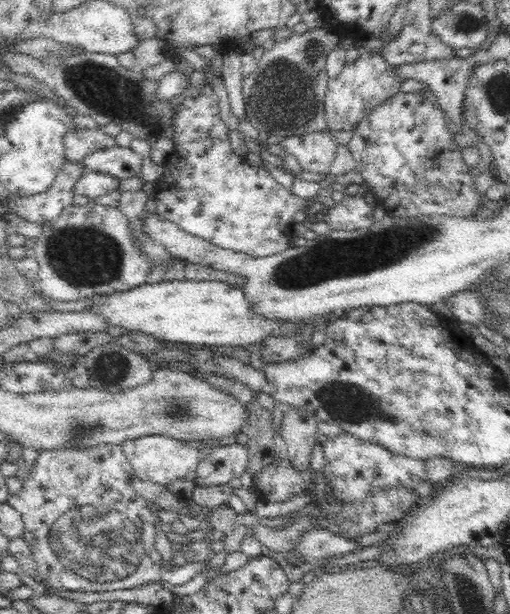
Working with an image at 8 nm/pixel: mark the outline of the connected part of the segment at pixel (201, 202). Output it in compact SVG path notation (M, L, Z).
M205 85L203 91L199 89L197 97L185 100L177 105L176 112L172 119L172 152L168 154L169 163L179 163L177 173L171 179L163 179L163 183L156 183L157 189L167 189L165 195L154 195L157 197L156 214L161 219L168 219L176 223L183 231L196 235L201 239L222 247L255 257L263 257L278 254L291 246L293 233L293 216L297 211L310 210L310 205L304 199L297 197L279 184L265 168L261 173L255 166L255 177L253 169L245 169L245 173L239 173L239 167L243 165L244 158L235 157L233 147L229 141L229 128L221 120L219 106L214 89Z

